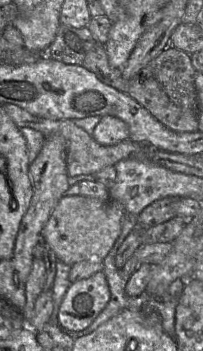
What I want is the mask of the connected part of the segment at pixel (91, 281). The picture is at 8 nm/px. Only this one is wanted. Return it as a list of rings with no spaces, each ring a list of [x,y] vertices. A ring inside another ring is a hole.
[[[103,271],[71,283],[59,309],[59,326],[73,332],[85,330],[109,300],[110,289]]]

